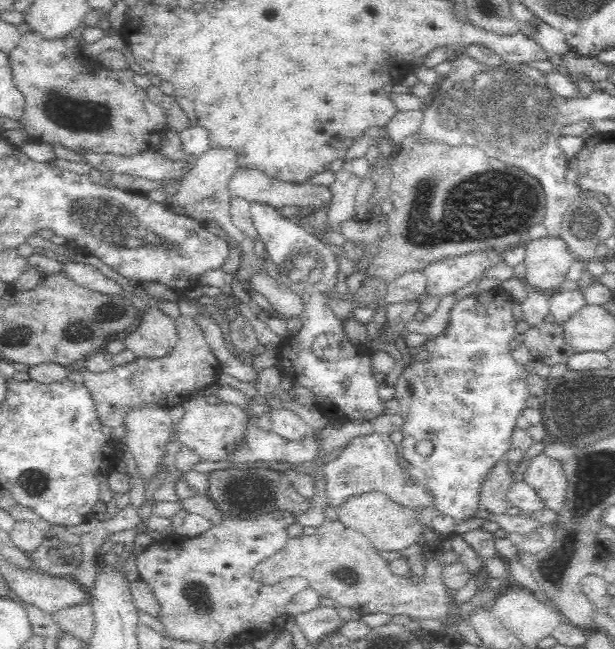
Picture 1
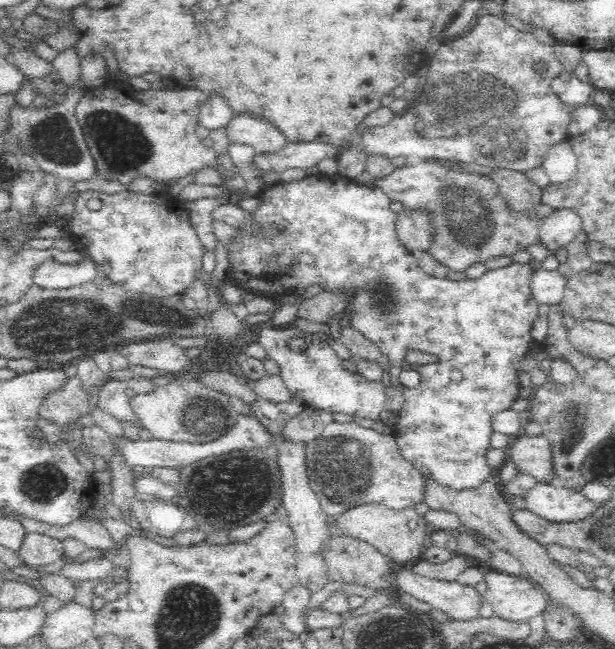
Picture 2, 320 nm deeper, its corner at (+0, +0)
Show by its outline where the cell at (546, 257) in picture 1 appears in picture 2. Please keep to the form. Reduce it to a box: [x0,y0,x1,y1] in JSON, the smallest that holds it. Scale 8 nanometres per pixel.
[539,209,581,254]

